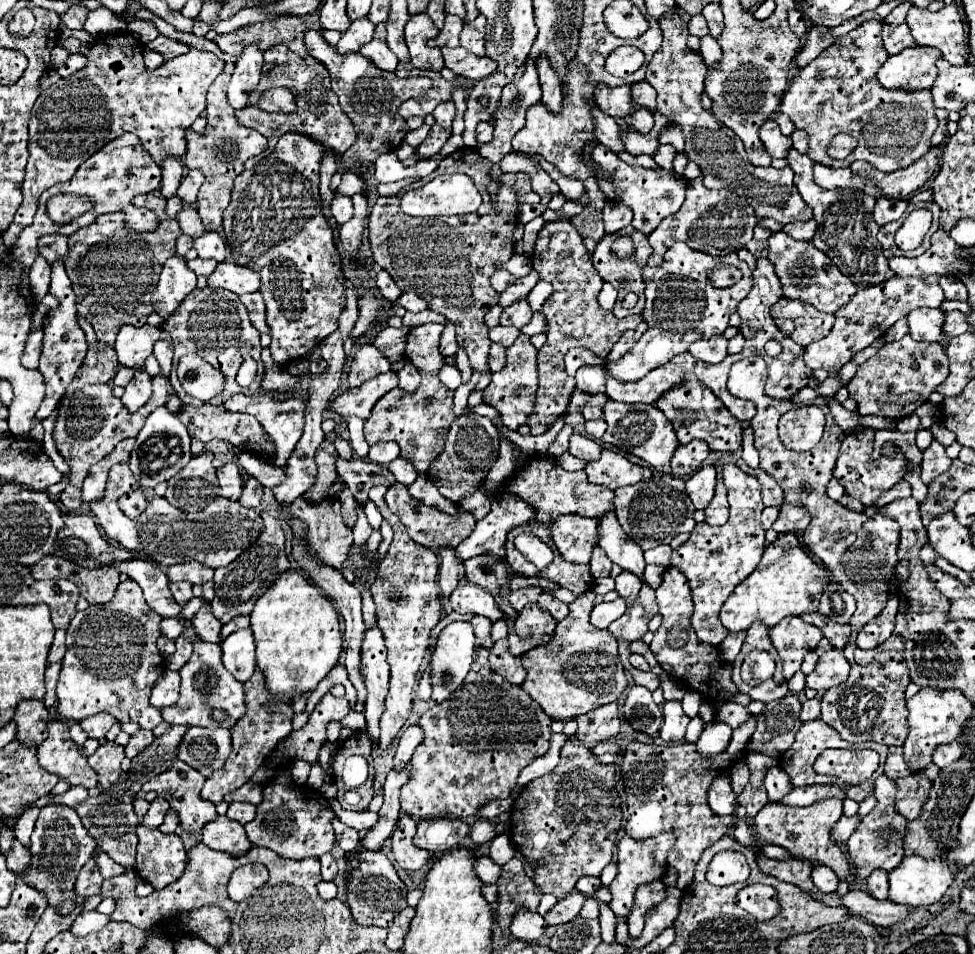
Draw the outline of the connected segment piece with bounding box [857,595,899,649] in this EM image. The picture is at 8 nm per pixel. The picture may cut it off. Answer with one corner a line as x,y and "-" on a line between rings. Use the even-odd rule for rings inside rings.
891,595
887,607
879,613
879,617
875,617
873,621
869,621
859,631
859,635
857,635
857,647
861,647
861,649
875,649
883,641
887,641
889,635
893,633
893,627
895,627
897,607
899,607
899,599
895,595

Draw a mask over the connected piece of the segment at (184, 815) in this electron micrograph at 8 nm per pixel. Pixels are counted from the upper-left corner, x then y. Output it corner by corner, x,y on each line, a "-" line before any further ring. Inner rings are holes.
173,761
173,769
157,775
153,781
147,781
143,785
143,791
155,791
159,797
165,797
169,801
169,805
173,809
177,809
179,817
181,817
181,827
183,831
187,833
199,833
209,821
215,821
217,819
217,811
215,811
215,805
211,801
201,801
201,797
197,797
197,793
201,793
201,785
205,783
205,777
195,771
193,767
189,767
187,763
183,761

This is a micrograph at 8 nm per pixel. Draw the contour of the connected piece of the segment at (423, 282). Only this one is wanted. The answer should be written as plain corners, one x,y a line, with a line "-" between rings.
465,147
443,159
443,165
455,165
455,173
465,173
473,179
475,187
483,195
479,211
465,217
437,217
417,219
405,217
399,209
399,195
379,197
369,213
369,243
373,261
383,267
401,291
415,291
429,301
433,311
439,311
455,323
457,345
469,355
473,369
489,373
487,357
491,341
487,337
487,325
483,317
489,305
499,301
499,293
491,287
489,277
499,263
509,261
513,255
513,231
517,227
517,193
501,187
497,201
493,201
485,189
491,181
489,171
501,171
477,151

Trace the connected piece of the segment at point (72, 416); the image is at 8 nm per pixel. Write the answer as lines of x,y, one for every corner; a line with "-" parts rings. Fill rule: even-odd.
153,377
153,397
145,407
141,407
137,413
129,413
117,397
113,397
113,391
109,385
85,385
83,389
75,391
69,395
69,399
63,399
59,403
59,415
57,423
53,427
53,439
59,449
59,455
67,461
69,465
69,485
65,491
59,495
59,501
69,513
79,513
81,509
81,485
89,473
89,467
101,461
113,447
127,439
127,437
137,437
141,431
147,415
165,405
167,397
171,395
171,385
167,377

